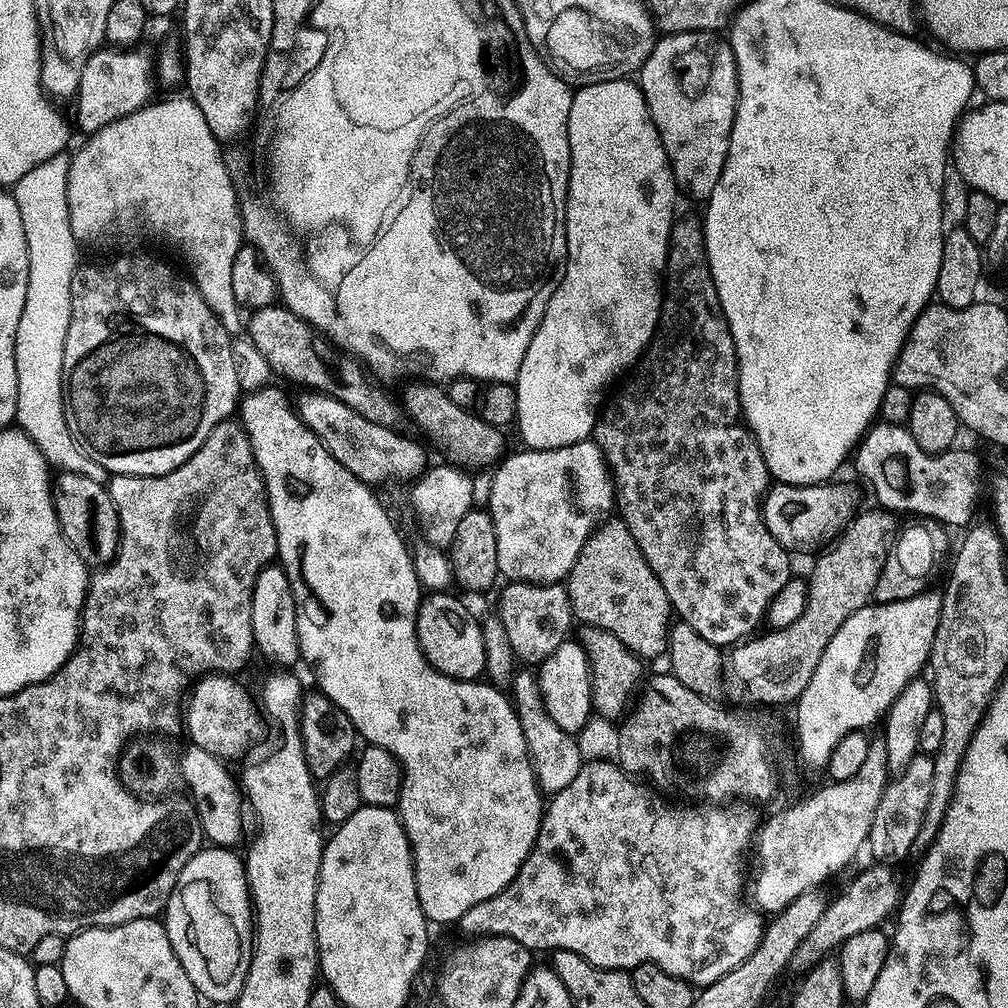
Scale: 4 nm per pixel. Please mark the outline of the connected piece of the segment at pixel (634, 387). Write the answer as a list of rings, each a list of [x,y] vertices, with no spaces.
[[[673,235],[668,247],[666,295],[664,310],[660,314],[660,326],[631,376],[632,381],[620,392],[616,413],[605,411],[599,417],[594,443],[603,452],[614,477],[618,504],[624,507],[623,523],[628,525],[634,542],[638,542],[646,562],[655,570],[656,577],[664,580],[668,576],[664,569],[664,544],[672,543],[660,540],[660,536],[668,536],[668,524],[672,524],[672,533],[676,537],[684,538],[687,532],[703,524],[712,524],[723,516],[732,516],[739,508],[748,512],[737,524],[714,533],[708,545],[704,544],[694,550],[687,557],[687,566],[676,566],[675,575],[708,576],[708,592],[672,590],[668,594],[673,613],[683,623],[694,626],[694,630],[698,630],[698,634],[715,648],[731,649],[761,631],[760,623],[765,623],[768,607],[788,585],[788,581],[793,579],[794,572],[788,561],[789,553],[768,533],[756,513],[758,505],[769,492],[770,477],[766,458],[753,438],[752,431],[744,423],[736,347],[722,310],[722,302],[718,298],[703,235]]]

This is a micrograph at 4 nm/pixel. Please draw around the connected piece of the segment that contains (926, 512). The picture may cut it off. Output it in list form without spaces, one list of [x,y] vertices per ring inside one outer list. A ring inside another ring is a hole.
[[[878,422],[869,429],[869,432],[861,441],[859,448],[853,455],[852,467],[854,466],[855,472],[860,477],[866,478],[870,482],[878,500],[877,505],[881,509],[893,514],[918,514],[932,518],[940,522],[939,525],[949,529],[964,527],[964,529],[967,529],[975,521],[974,516],[980,498],[982,464],[974,453],[960,449],[956,448],[940,455],[928,454],[918,446],[907,427]],[[894,458],[903,458],[908,480],[901,474],[902,470],[898,463],[891,464]]]

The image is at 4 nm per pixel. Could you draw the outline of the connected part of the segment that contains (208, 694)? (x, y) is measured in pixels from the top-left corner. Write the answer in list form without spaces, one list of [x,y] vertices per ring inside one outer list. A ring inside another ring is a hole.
[[[209,674],[195,685],[191,693],[190,711],[186,716],[186,733],[192,738],[191,743],[208,755],[213,756],[216,752],[239,752],[243,757],[248,748],[247,744],[256,736],[256,727],[260,724],[261,716],[257,701],[255,704],[248,697],[247,690],[236,680],[239,679],[228,674]]]

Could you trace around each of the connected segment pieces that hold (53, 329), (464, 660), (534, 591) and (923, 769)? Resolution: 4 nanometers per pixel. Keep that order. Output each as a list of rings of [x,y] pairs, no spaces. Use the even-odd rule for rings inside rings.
[[[64,153],[44,162],[37,170],[32,170],[14,186],[14,195],[18,202],[18,210],[22,210],[22,226],[26,230],[26,242],[30,250],[30,286],[26,298],[26,310],[22,314],[22,322],[18,326],[16,339],[16,365],[18,366],[18,410],[16,424],[42,450],[49,465],[57,469],[82,474],[94,482],[107,485],[110,473],[100,464],[99,459],[87,456],[76,445],[72,432],[68,429],[70,416],[66,411],[66,373],[64,371],[64,351],[66,350],[66,334],[70,330],[70,314],[72,313],[72,279],[78,267],[76,248],[78,241],[70,226],[70,206],[68,205],[68,183],[70,182],[71,157]]]
[[[452,594],[429,595],[421,603],[416,629],[424,656],[444,676],[461,682],[476,682],[485,675],[486,642],[483,641],[481,621],[476,621],[468,613],[467,606],[455,600]]]
[[[509,583],[500,596],[498,615],[506,628],[515,655],[540,666],[573,635],[574,617],[567,587],[563,583]]]
[[[920,754],[897,779],[900,781],[888,785],[872,828],[870,850],[872,848],[872,856],[876,859],[873,861],[884,866],[897,866],[915,850],[916,843],[921,843],[930,810],[935,765],[933,757]]]

